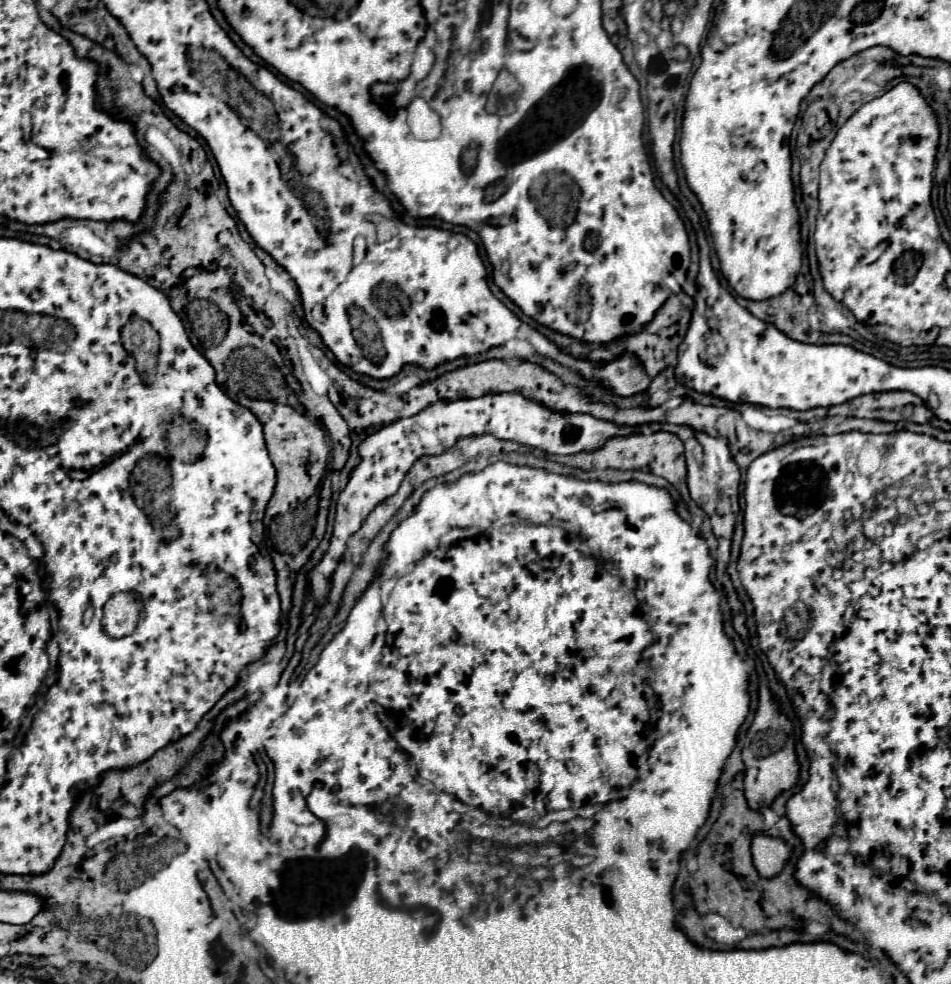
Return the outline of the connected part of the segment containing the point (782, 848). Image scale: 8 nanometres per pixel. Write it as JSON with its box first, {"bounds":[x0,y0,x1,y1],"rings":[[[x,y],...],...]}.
{"bounds":[751,835,791,879],"rings":[[[755,835],[751,851],[753,851],[753,863],[759,875],[767,879],[775,877],[783,869],[783,863],[789,859],[789,853],[791,853],[787,843],[783,841],[773,843],[771,837],[767,835]]]}

